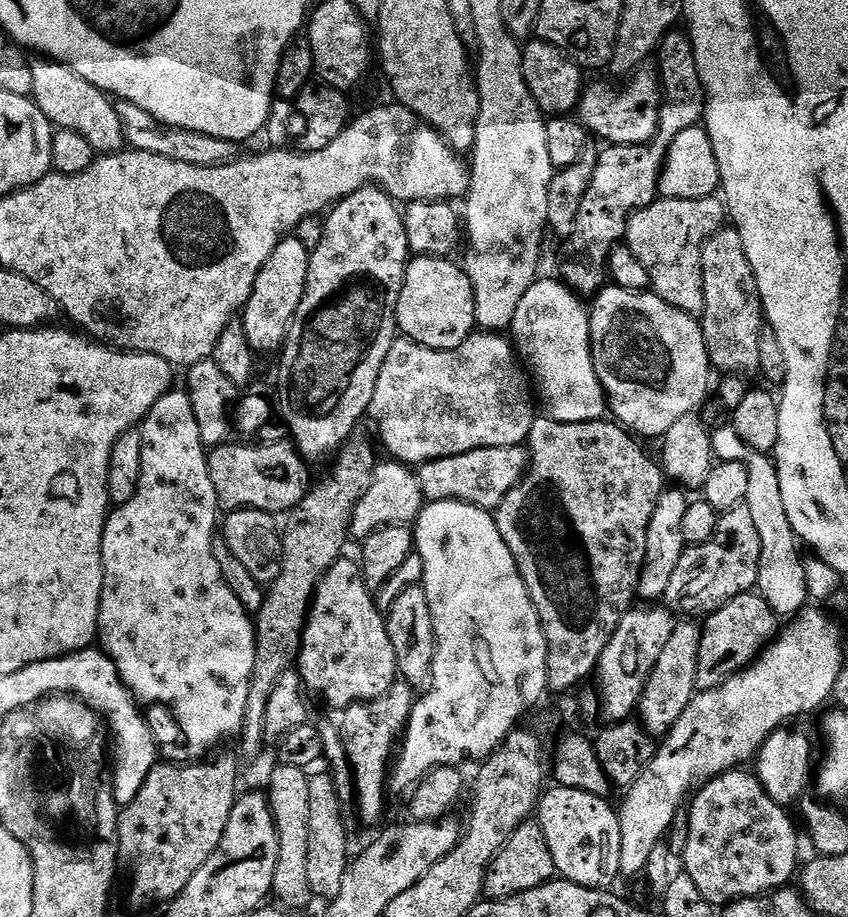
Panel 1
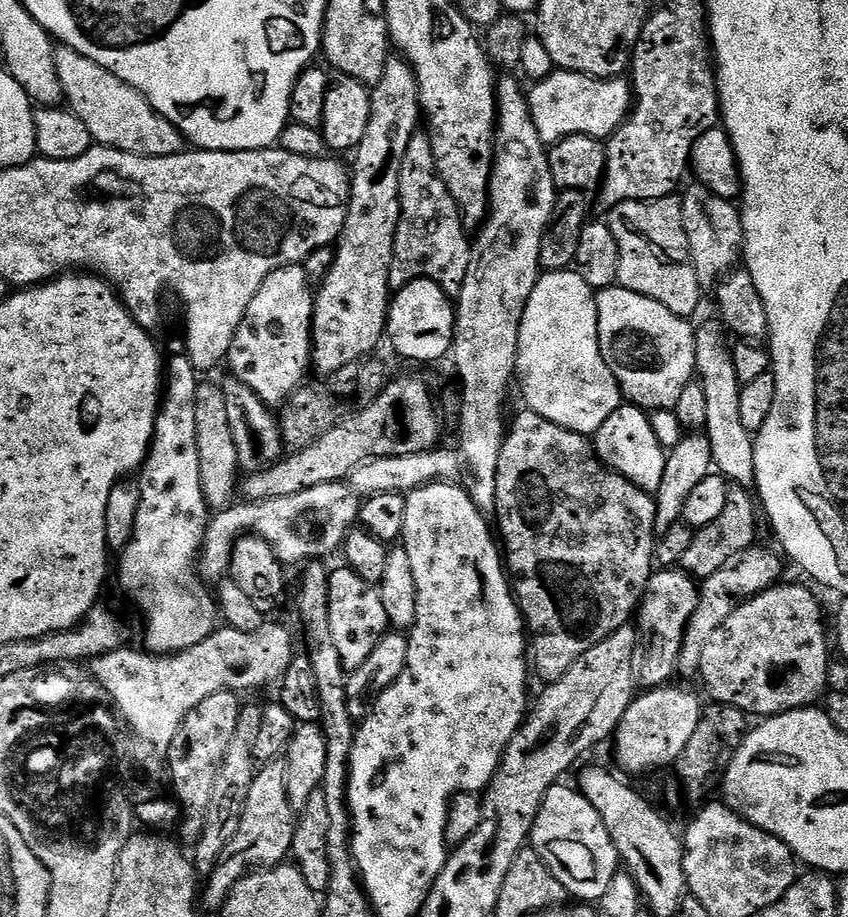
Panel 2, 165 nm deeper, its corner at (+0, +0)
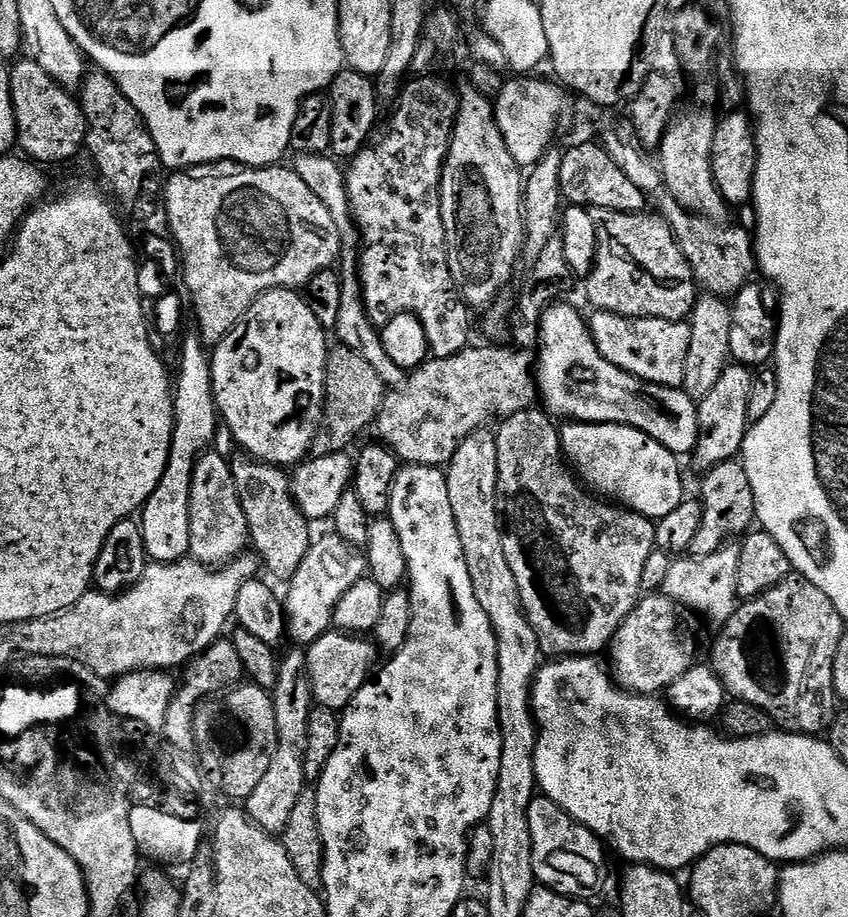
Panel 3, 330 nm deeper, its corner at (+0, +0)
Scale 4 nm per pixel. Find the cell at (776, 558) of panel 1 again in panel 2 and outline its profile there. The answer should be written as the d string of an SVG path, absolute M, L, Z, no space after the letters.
M718 318L706 320L695 329L695 368L698 383L703 388L706 401L706 426L704 434L707 436L711 446L712 463L717 473L724 479L738 485L739 487L751 487L755 483L754 474L754 450L755 441L752 434L748 432L742 423L742 417L739 416L739 399L741 397L742 385L736 376L736 368L731 353L730 344L727 344L726 338L728 332L725 325Z

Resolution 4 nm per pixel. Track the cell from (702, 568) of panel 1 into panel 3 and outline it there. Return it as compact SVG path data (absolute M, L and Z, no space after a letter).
M736 460L722 462L703 473L701 480L704 481L700 484L698 499L704 506L704 513L702 526L698 526L698 534L694 534L694 542L690 542L688 547L688 552L693 557L714 554L725 544L743 537L753 527L756 520L754 494L750 490L750 478L746 478L743 463Z

